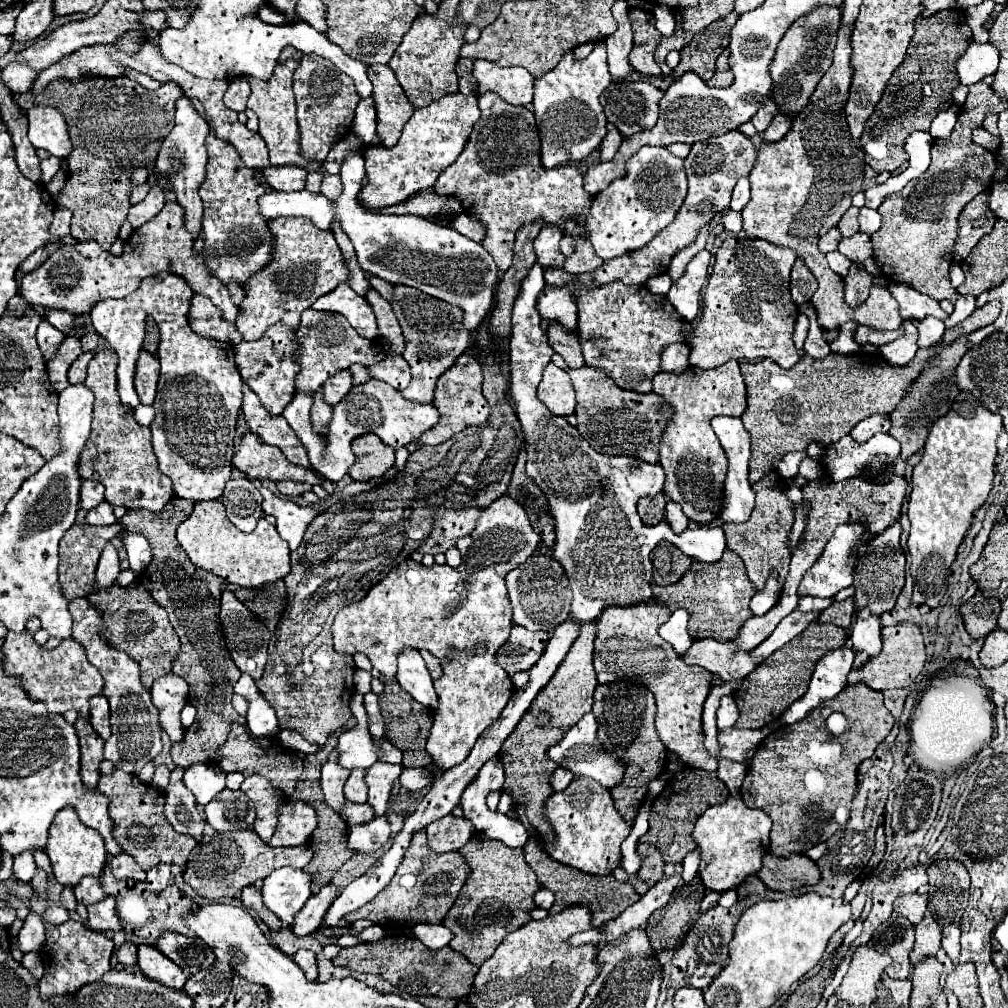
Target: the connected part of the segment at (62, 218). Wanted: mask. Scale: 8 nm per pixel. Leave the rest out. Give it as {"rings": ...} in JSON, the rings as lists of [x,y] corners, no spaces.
{"rings":[[[57,207],[49,231],[57,237],[65,237],[65,235],[69,235],[69,225],[71,225],[71,211],[63,209],[63,207]]]}

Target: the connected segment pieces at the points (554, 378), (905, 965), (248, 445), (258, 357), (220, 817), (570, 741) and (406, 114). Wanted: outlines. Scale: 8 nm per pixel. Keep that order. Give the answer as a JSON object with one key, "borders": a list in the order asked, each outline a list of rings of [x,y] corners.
{"borders":[[[[549,365],[543,373],[543,381],[539,383],[537,397],[553,415],[567,417],[575,413],[575,391],[567,371],[557,365]]],[[[895,915],[881,923],[871,939],[871,945],[879,953],[887,953],[893,957],[893,963],[885,969],[885,973],[891,979],[907,979],[911,973],[911,963],[909,963],[909,951],[915,941],[915,927],[907,917]]],[[[245,433],[241,445],[233,455],[233,465],[251,479],[271,479],[271,481],[307,481],[311,485],[323,479],[313,469],[303,469],[287,461],[287,457],[277,449],[259,439],[255,433]]],[[[285,323],[271,325],[257,341],[241,341],[235,345],[235,363],[243,381],[249,383],[263,407],[273,415],[281,415],[295,395],[295,375],[301,371],[299,363],[293,361],[297,349],[297,329],[291,329]]],[[[223,789],[205,805],[205,819],[215,831],[251,829],[255,821],[255,805],[243,791]]],[[[587,713],[585,717],[581,717],[581,721],[579,721],[575,727],[571,727],[571,729],[563,735],[561,743],[557,743],[557,745],[553,745],[553,747],[549,749],[549,757],[551,757],[555,763],[559,763],[561,767],[567,767],[573,775],[577,775],[577,777],[591,777],[591,779],[599,781],[603,787],[613,789],[613,787],[617,787],[617,785],[623,781],[623,777],[625,777],[625,761],[623,761],[623,759],[617,759],[617,757],[613,757],[613,755],[609,755],[609,753],[603,749],[603,745],[601,745],[599,739],[597,739],[597,727],[599,727],[599,725],[597,725],[595,715],[593,715],[593,713]]],[[[367,65],[367,75],[375,85],[373,97],[377,109],[377,135],[383,147],[391,147],[399,141],[403,125],[413,115],[413,107],[389,65]]]]}

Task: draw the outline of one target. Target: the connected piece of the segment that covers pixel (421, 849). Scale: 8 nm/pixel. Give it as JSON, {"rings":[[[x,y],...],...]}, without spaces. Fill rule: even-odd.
{"rings":[[[425,829],[417,831],[411,839],[411,845],[391,879],[391,883],[367,905],[345,915],[351,923],[357,919],[371,919],[375,925],[381,925],[387,931],[407,929],[411,931],[419,923],[441,923],[447,911],[453,907],[461,887],[465,885],[471,869],[459,851],[435,853],[427,845]]]}

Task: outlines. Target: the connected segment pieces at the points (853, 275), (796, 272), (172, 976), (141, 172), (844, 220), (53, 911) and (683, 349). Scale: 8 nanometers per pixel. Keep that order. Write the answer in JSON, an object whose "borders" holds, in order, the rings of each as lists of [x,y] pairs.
{"borders":[[[[853,262],[849,275],[845,277],[845,303],[855,309],[869,297],[869,289],[873,285],[873,275],[867,273],[864,266]]],[[[797,259],[791,271],[791,297],[797,305],[801,305],[803,301],[809,301],[813,297],[813,293],[817,291],[819,283],[815,281],[815,275],[807,269],[807,265]]],[[[139,945],[139,967],[149,979],[161,981],[179,991],[183,989],[183,985],[187,981],[187,975],[181,971],[181,967],[175,965],[171,959],[167,959],[153,945]]],[[[137,165],[135,169],[131,169],[131,181],[133,185],[143,185],[147,183],[147,177],[149,177],[149,171],[147,171],[147,165]]],[[[849,207],[849,211],[841,217],[841,221],[839,221],[837,227],[839,227],[839,231],[843,233],[843,237],[851,237],[851,235],[855,235],[855,233],[859,231],[857,213],[859,213],[857,207]]],[[[53,905],[53,907],[49,907],[49,909],[45,911],[43,919],[45,919],[49,925],[63,925],[63,923],[69,921],[71,917],[69,917],[69,911],[67,911],[65,907],[57,907],[57,905]]],[[[685,343],[669,345],[661,357],[661,369],[669,373],[679,373],[689,365],[689,349]]]]}

